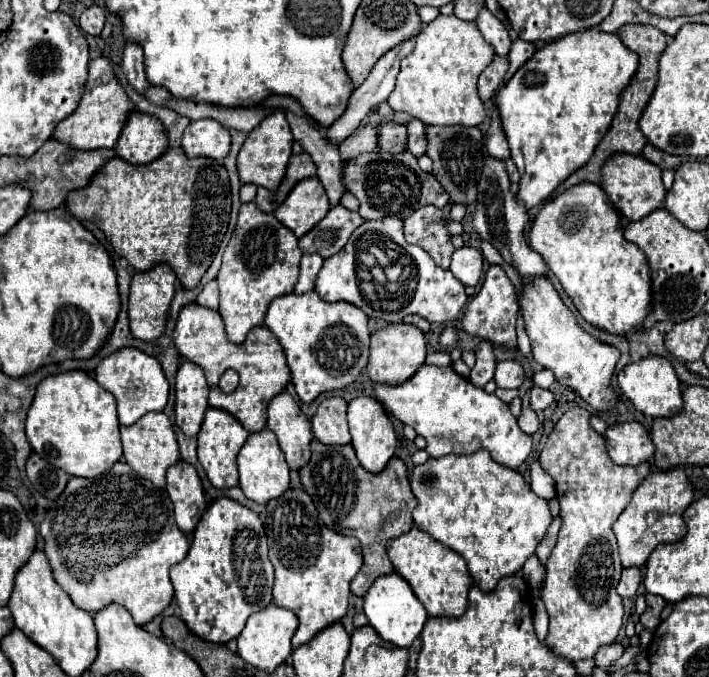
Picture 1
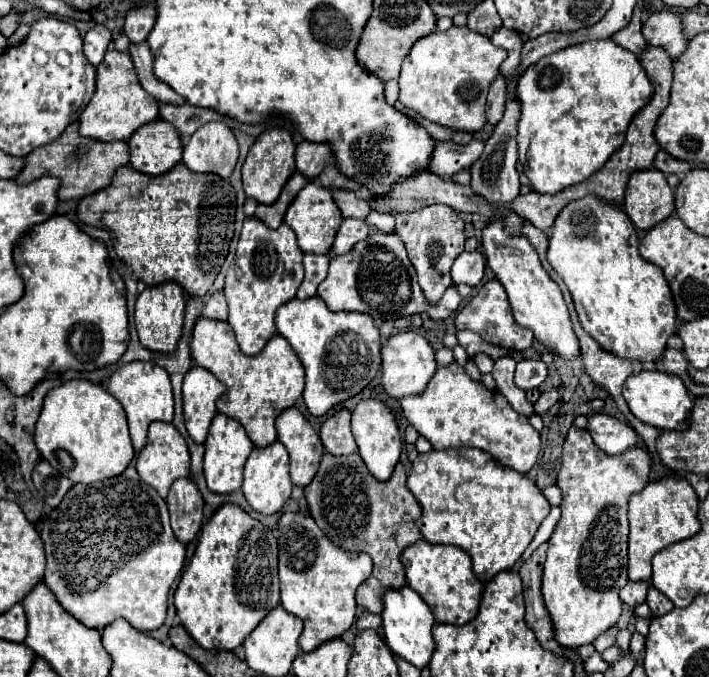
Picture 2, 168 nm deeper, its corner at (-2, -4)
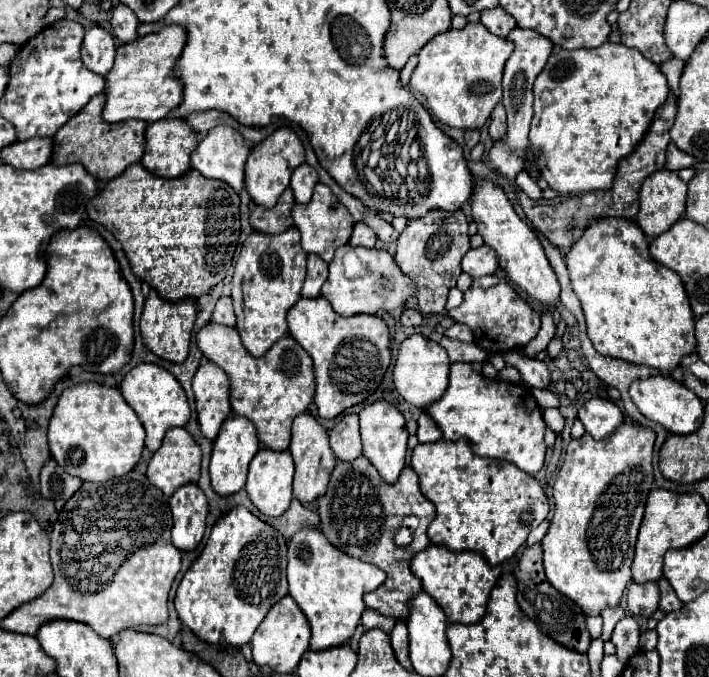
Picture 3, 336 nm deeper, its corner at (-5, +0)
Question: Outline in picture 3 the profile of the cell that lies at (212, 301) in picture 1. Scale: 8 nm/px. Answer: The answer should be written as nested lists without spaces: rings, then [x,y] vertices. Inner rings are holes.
[[[220,297],[216,301],[214,313],[212,313],[212,321],[222,323],[222,325],[234,325],[236,317],[234,317],[234,307],[232,307],[232,299],[230,297]]]

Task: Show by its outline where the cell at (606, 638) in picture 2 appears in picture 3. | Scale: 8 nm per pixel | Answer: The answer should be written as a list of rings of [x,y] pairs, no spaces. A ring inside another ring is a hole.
[[[612,607],[612,609],[604,609],[602,613],[602,619],[604,619],[604,627],[602,627],[602,641],[610,641],[610,635],[612,635],[612,629],[614,625],[624,617],[626,613],[622,611],[622,607]]]

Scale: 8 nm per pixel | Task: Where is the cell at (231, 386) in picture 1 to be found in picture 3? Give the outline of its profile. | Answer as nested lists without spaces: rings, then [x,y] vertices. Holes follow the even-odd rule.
[[[206,361],[198,367],[192,379],[192,391],[196,399],[198,425],[204,437],[214,439],[222,421],[230,415],[230,383],[226,373]]]

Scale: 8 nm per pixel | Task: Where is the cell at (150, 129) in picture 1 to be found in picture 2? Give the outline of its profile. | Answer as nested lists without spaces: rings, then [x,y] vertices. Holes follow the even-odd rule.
[[[163,119],[139,127],[127,143],[131,149],[131,165],[145,175],[167,173],[183,155],[181,135]]]

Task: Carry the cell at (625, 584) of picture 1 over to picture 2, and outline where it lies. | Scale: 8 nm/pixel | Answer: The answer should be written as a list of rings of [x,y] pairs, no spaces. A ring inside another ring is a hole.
[[[627,581],[627,585],[621,587],[619,597],[621,597],[621,601],[627,603],[629,607],[635,607],[635,605],[645,603],[647,589],[649,589],[649,583],[647,583],[647,581]]]

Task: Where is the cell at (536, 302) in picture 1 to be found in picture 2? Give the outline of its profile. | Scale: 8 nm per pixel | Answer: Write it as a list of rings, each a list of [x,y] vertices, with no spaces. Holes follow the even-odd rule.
[[[493,221],[487,223],[481,235],[481,249],[487,257],[489,267],[493,269],[495,277],[501,281],[509,295],[509,303],[513,307],[515,321],[521,327],[527,327],[535,333],[535,339],[549,347],[553,353],[559,357],[565,357],[573,361],[581,351],[579,351],[579,341],[577,335],[571,327],[569,311],[563,301],[559,285],[549,277],[549,273],[543,269],[539,255],[535,247],[529,243],[529,239],[523,233],[507,233],[503,227],[503,221]]]

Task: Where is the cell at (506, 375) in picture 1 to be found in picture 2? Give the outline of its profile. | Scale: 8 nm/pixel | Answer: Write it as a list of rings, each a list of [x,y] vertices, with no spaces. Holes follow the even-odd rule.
[[[519,361],[515,371],[515,385],[523,391],[539,387],[547,377],[547,363],[543,361]]]

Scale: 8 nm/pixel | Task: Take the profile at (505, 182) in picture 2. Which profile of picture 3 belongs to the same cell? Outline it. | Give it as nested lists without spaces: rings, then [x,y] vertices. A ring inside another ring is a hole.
[[[520,27],[512,29],[506,39],[516,45],[514,53],[504,65],[504,81],[502,81],[504,85],[502,103],[506,107],[508,127],[506,127],[506,135],[494,141],[492,149],[488,151],[488,163],[498,175],[506,177],[508,181],[514,181],[516,175],[524,167],[524,155],[526,155],[524,149],[528,147],[528,129],[530,129],[530,119],[532,119],[532,83],[536,75],[540,73],[540,67],[544,67],[544,63],[548,61],[548,55],[552,51],[552,41],[542,37],[536,31],[526,31]]]

